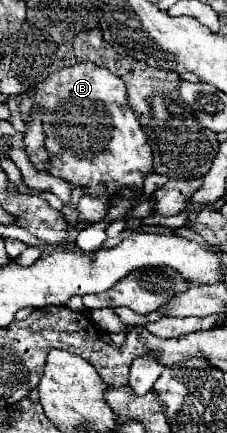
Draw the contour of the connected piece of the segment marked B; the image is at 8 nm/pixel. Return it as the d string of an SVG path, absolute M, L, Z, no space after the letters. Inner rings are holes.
M76 63L72 67L52 73L52 85L54 87L48 87L48 79L38 83L36 95L24 97L20 107L24 121L28 119L32 107L44 109L42 123L46 131L46 149L50 151L48 173L62 177L76 187L84 187L88 195L98 195L106 201L124 187L142 189L144 175L152 173L152 149L136 111L132 111L132 107L128 105L128 89L124 87L124 81L108 69L96 67L92 63Z

